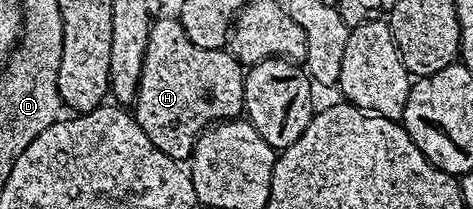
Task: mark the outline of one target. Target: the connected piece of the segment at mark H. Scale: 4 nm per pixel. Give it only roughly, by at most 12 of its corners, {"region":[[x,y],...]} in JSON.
{"region":[[154,20],[138,126],[188,161],[214,122],[240,117],[232,51],[195,46]]}

